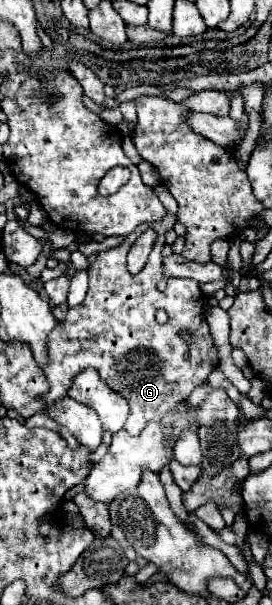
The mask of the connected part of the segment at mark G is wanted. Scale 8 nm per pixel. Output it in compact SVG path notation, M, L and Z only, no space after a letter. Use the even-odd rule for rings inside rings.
M170 212L158 222L142 222L122 244L96 256L94 264L88 268L90 288L84 302L70 308L64 322L58 322L48 334L50 364L44 368L44 374L50 390L46 394L46 408L66 398L74 376L88 366L94 366L100 380L126 398L130 416L138 418L142 428L150 420L160 420L176 404L186 402L194 388L208 384L210 372L218 368L218 350L214 348L204 318L204 298L198 282L166 278L162 272L164 236L174 224L176 216ZM146 228L156 230L158 238L142 272L130 274L126 270L126 254ZM158 308L168 312L168 324L158 324L154 320ZM180 326L190 326L190 332L196 334L196 342L184 342L178 336Z

